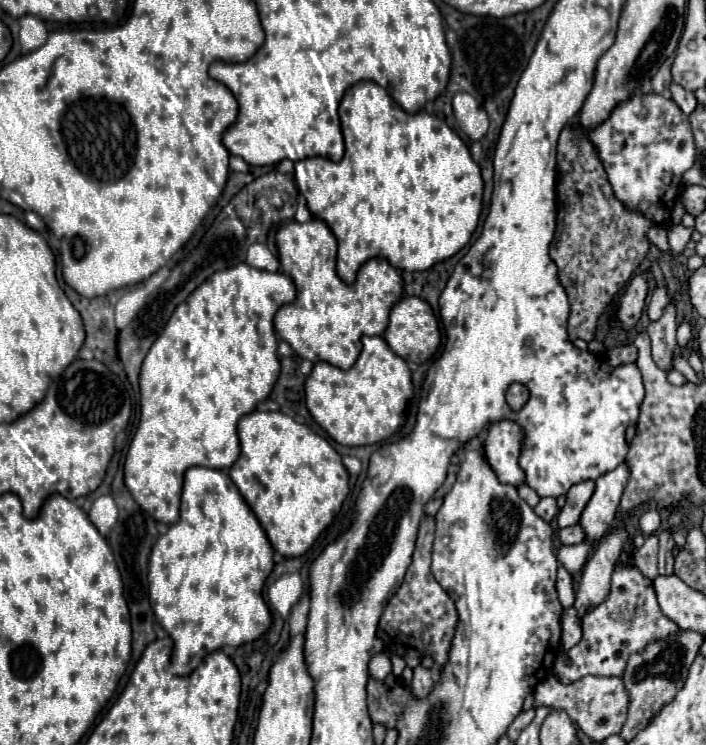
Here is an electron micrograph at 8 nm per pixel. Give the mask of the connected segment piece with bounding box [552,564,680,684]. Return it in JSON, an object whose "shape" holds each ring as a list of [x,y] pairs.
{"shape":[[[616,566],[612,576],[612,590],[608,598],[590,610],[582,620],[582,640],[554,662],[554,674],[562,684],[572,684],[588,674],[592,676],[622,676],[630,654],[640,652],[650,642],[678,634],[680,628],[662,614],[658,602],[652,598],[652,584],[636,566]]]}

